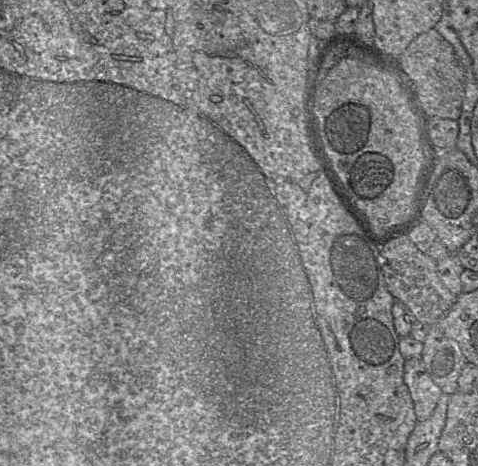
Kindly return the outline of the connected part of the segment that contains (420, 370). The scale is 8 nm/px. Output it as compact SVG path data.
M421 358L405 359L403 379L409 389L417 420L427 420L435 410L442 390L431 378Z

